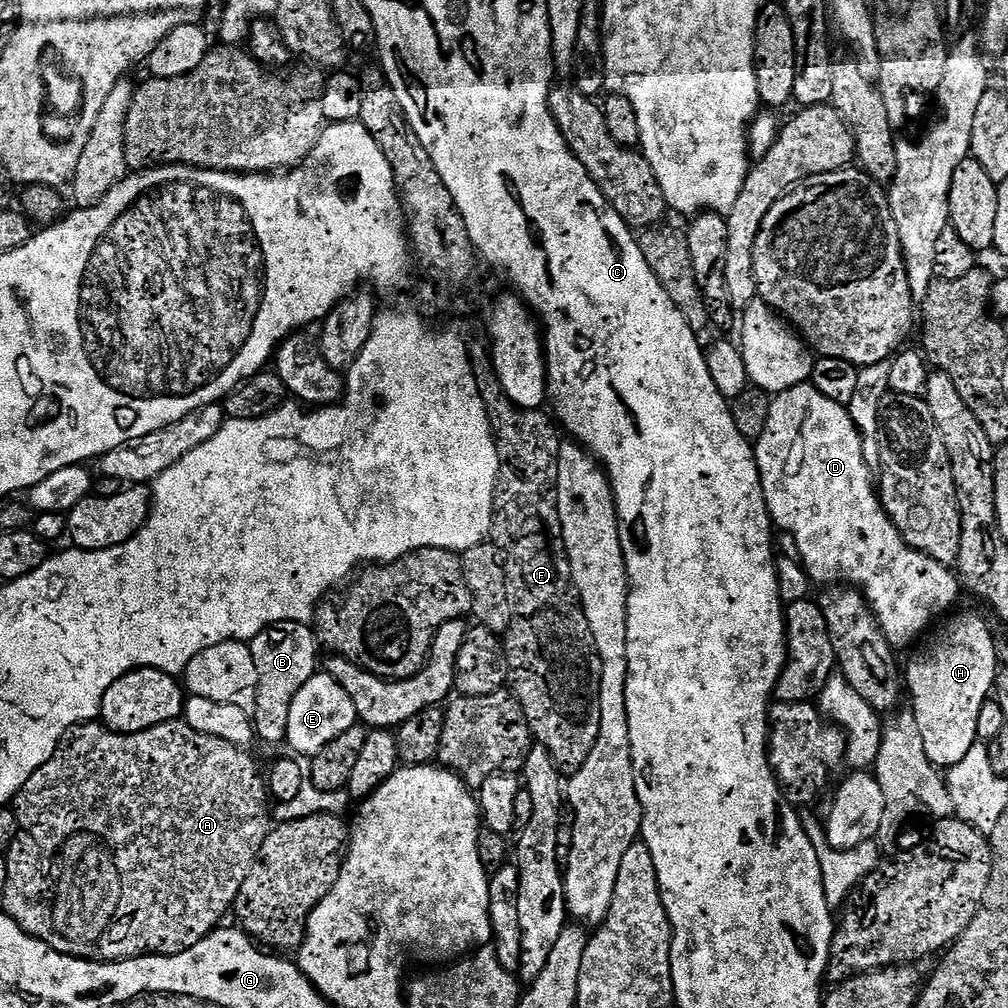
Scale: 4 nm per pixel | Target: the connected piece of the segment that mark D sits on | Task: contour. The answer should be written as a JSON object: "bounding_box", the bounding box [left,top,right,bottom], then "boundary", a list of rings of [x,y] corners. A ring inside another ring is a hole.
{"bounding_box":[754,382,962,650],"boundary":[[[811,382],[796,385],[785,392],[775,393],[770,406],[770,418],[766,422],[766,430],[761,434],[760,439],[755,441],[754,451],[758,462],[758,470],[764,478],[764,497],[766,498],[768,512],[772,516],[772,523],[779,531],[789,532],[794,536],[801,555],[800,563],[804,571],[808,573],[809,581],[813,585],[840,586],[845,584],[863,592],[864,597],[868,599],[868,604],[872,607],[872,613],[876,616],[876,621],[880,623],[884,636],[893,649],[896,650],[910,647],[939,616],[945,615],[944,617],[947,617],[953,611],[951,608],[955,606],[956,599],[962,596],[962,585],[957,573],[949,565],[934,562],[934,558],[914,550],[905,542],[902,534],[896,529],[894,522],[888,517],[883,504],[880,502],[878,488],[874,483],[873,465],[864,456],[864,440],[860,437],[860,431],[854,426],[845,405],[830,402],[830,398],[826,398],[826,394],[818,394],[818,390]]]}

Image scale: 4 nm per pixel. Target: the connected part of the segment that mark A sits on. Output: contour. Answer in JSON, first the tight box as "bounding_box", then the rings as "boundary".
{"bounding_box":[2,719,270,962],"boundary":[[[183,719],[171,720],[141,732],[112,732],[103,723],[75,724],[62,739],[54,754],[22,786],[14,801],[18,822],[16,841],[6,853],[8,877],[2,894],[3,912],[27,936],[46,942],[63,956],[77,956],[79,960],[115,962],[131,960],[137,956],[177,956],[179,952],[198,946],[217,928],[224,915],[233,911],[242,882],[254,866],[270,831],[270,797],[262,768],[256,765],[251,751],[236,748],[222,738],[202,734]]]}

